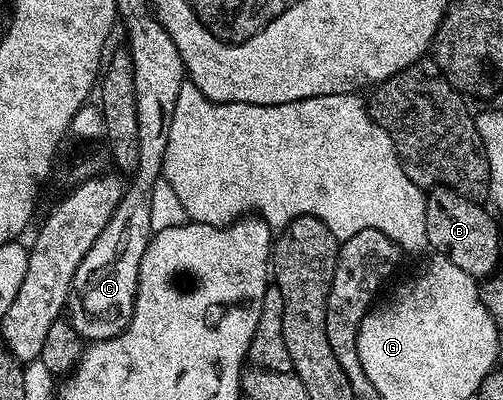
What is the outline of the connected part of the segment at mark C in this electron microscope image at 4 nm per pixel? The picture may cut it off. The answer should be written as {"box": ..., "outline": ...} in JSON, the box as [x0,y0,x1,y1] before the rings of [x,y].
{"box":[67,173,156,343],"outline":[[[133,173],[130,182],[109,222],[77,267],[72,283],[72,292],[68,296],[67,317],[71,326],[76,329],[82,340],[91,343],[112,339],[112,337],[121,334],[132,319],[137,285],[139,284],[141,257],[144,256],[145,249],[148,248],[148,241],[151,240],[153,234],[152,199],[153,185],[156,184],[156,181],[147,179],[147,175]]]}

